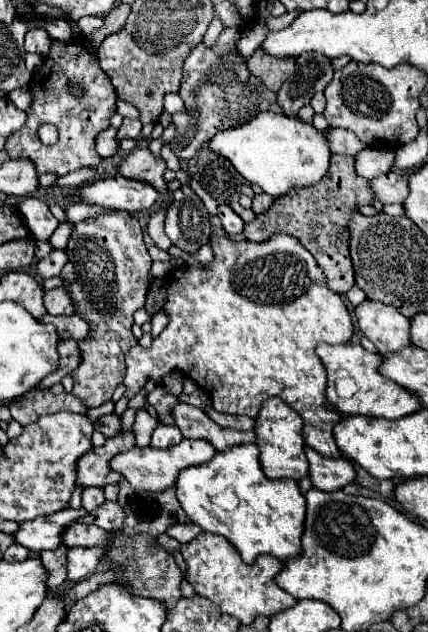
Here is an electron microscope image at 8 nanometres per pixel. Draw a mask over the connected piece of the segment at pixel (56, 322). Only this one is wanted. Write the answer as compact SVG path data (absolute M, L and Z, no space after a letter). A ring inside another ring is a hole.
M44 315L44 317L40 319L40 323L50 323L50 325L54 325L60 341L86 337L86 323L84 323L78 315L70 315L70 317L52 317L52 315Z

